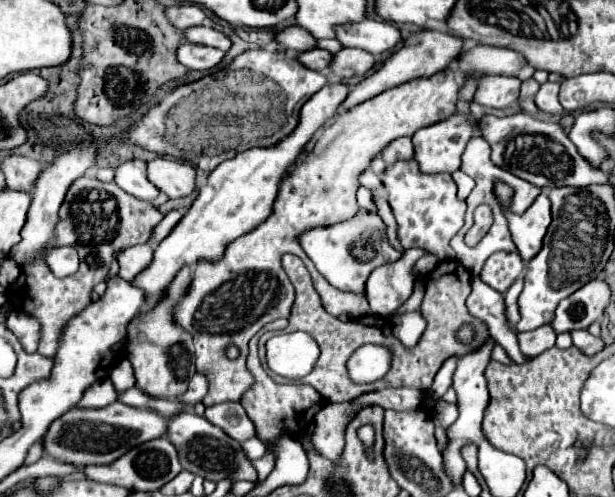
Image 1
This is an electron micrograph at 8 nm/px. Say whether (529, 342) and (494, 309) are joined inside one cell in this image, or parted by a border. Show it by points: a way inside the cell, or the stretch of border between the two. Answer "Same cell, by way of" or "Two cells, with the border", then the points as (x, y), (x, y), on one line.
Two cells, with the border (517, 332), (517, 342), (519, 343), (519, 348), (522, 350), (522, 353), (524, 353), (525, 356), (531, 358)

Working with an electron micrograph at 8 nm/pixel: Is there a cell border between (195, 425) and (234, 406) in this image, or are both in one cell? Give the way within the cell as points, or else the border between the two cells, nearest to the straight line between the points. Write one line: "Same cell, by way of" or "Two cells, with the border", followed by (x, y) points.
Two cells, with the border (204, 416), (212, 425), (222, 429), (228, 437), (242, 444)

